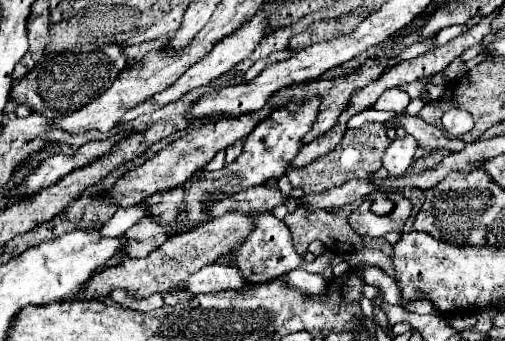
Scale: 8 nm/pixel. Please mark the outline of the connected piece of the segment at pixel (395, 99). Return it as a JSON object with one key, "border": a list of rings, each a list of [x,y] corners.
{"border":[[[399,87],[395,89],[387,89],[375,101],[373,108],[379,111],[395,111],[395,113],[403,113],[405,107],[409,105],[411,99],[405,91],[401,91]]]}

